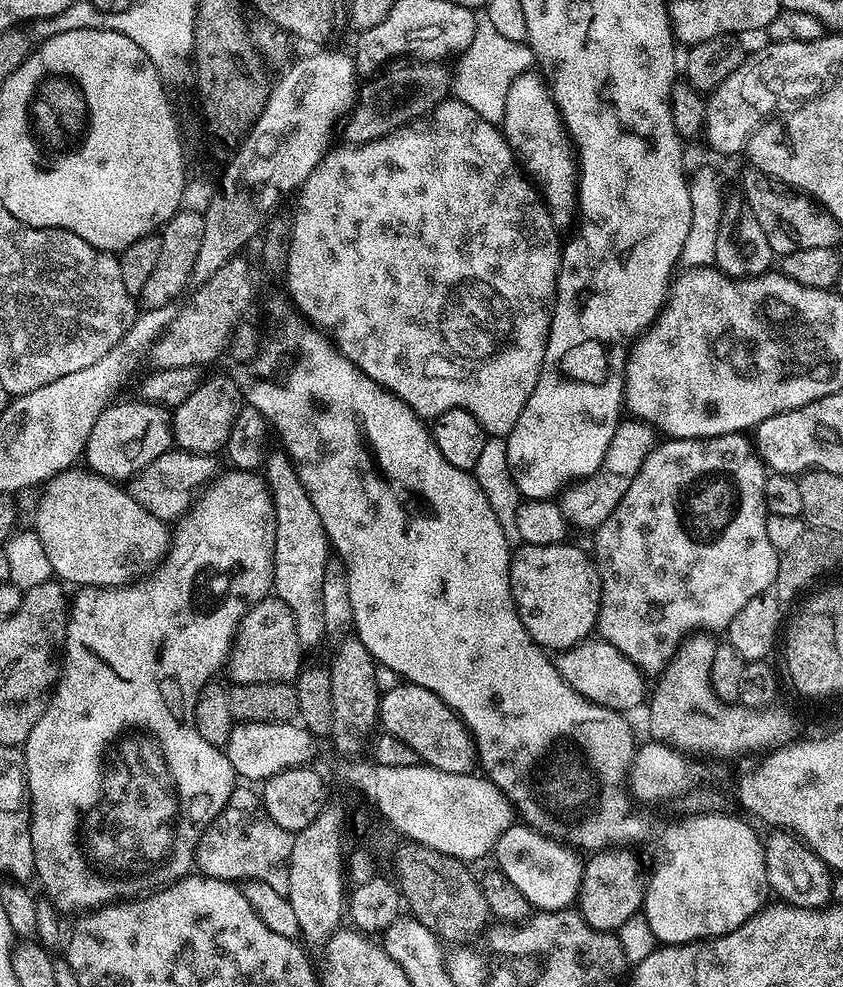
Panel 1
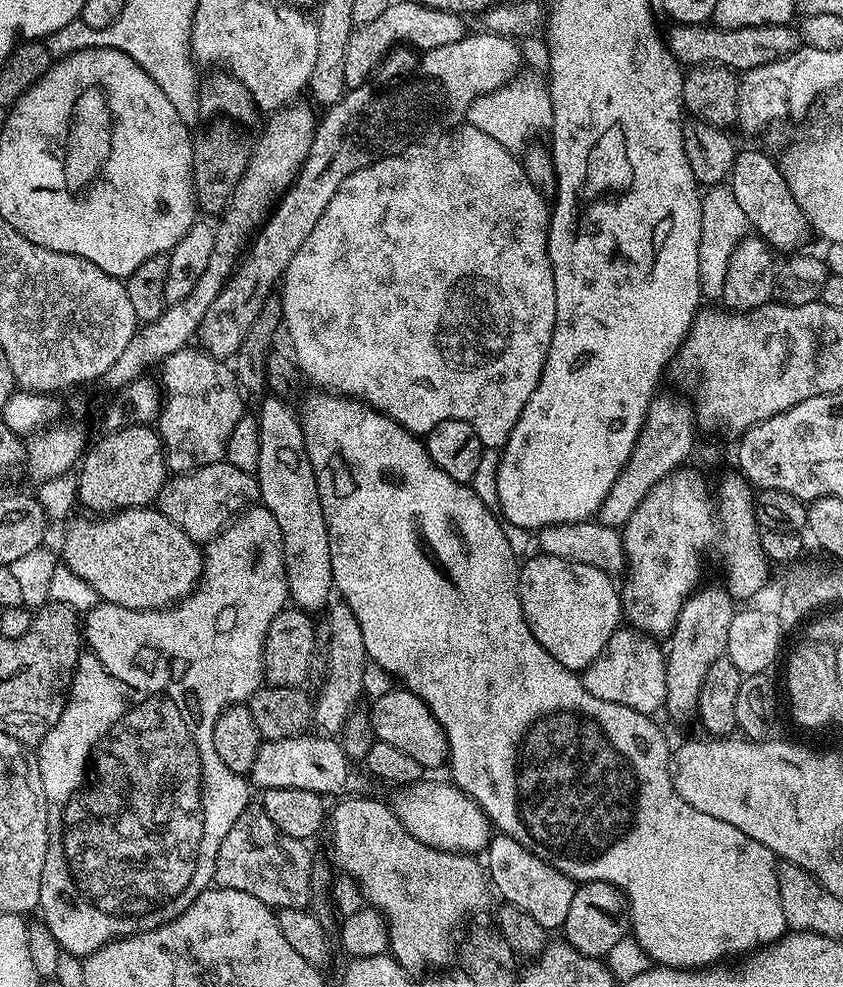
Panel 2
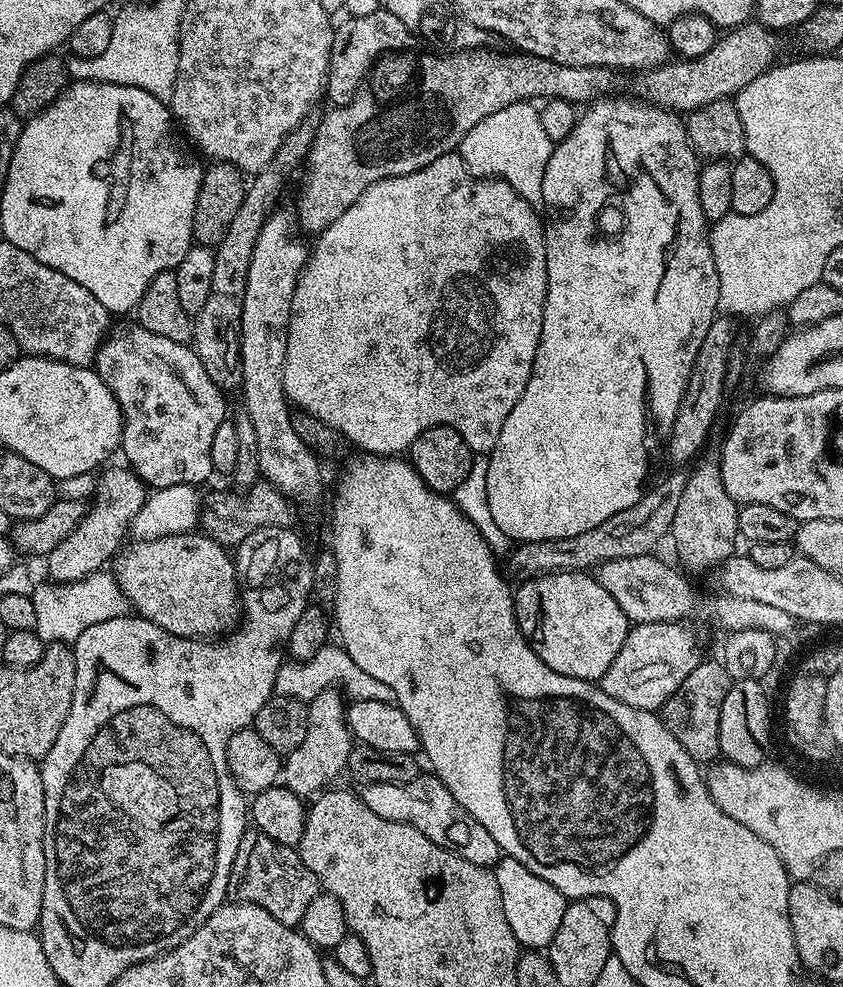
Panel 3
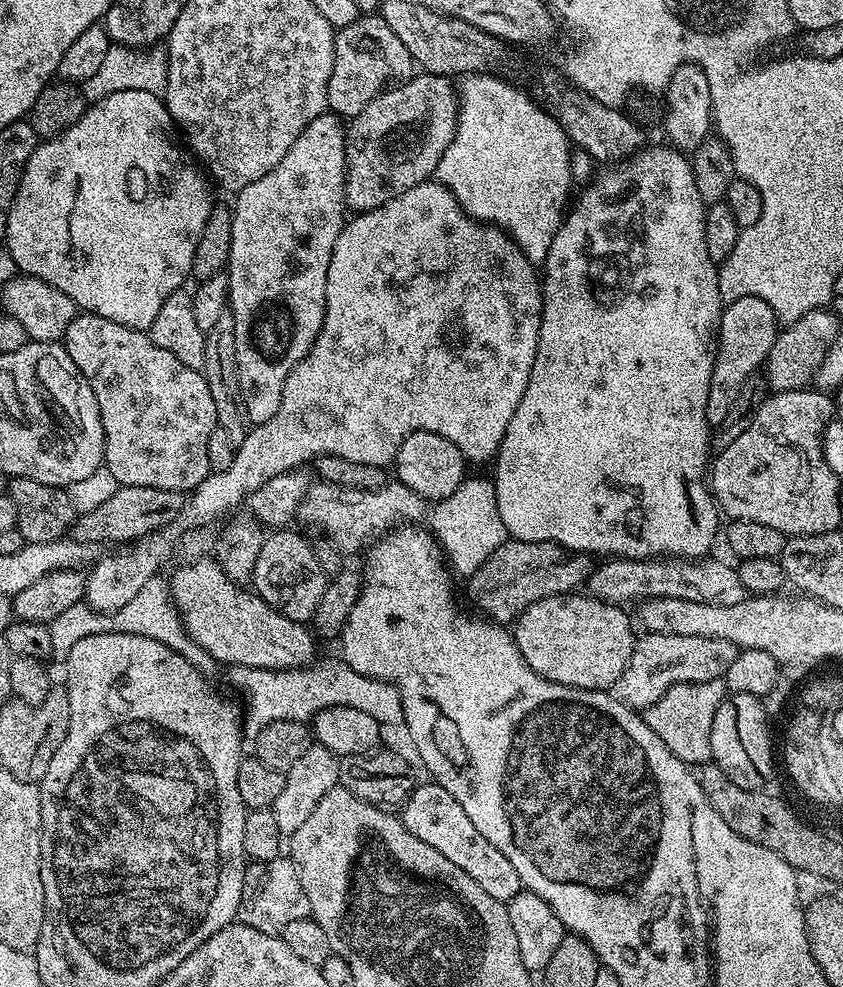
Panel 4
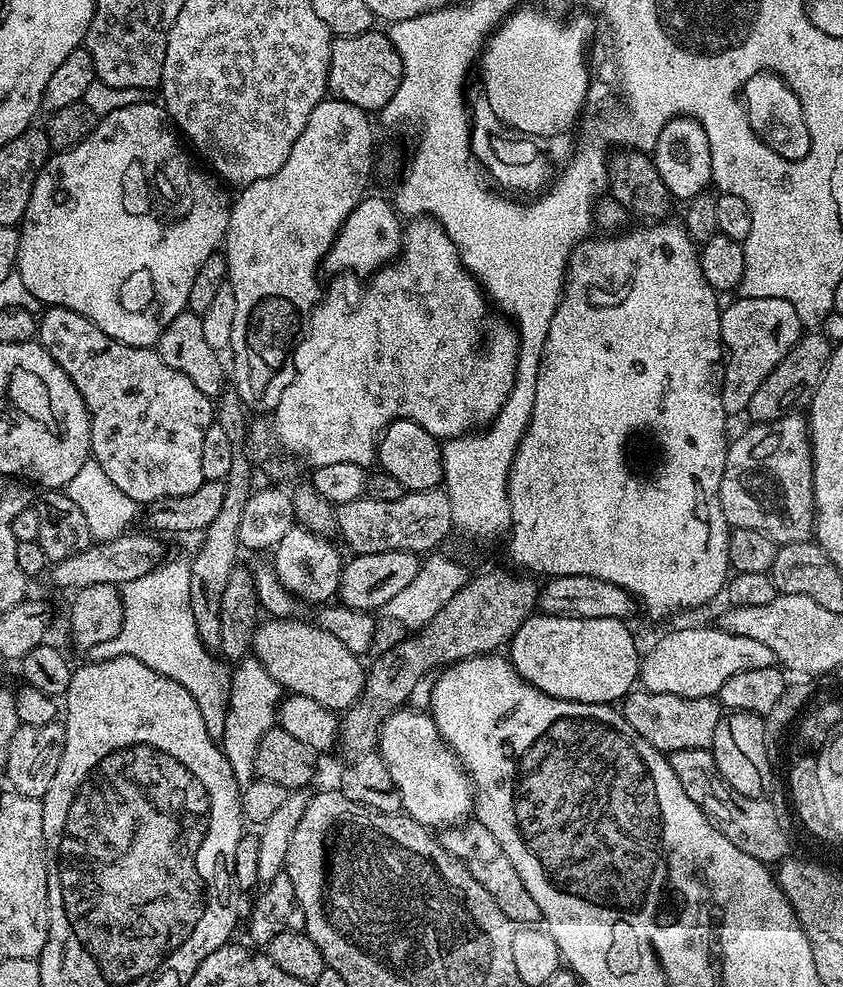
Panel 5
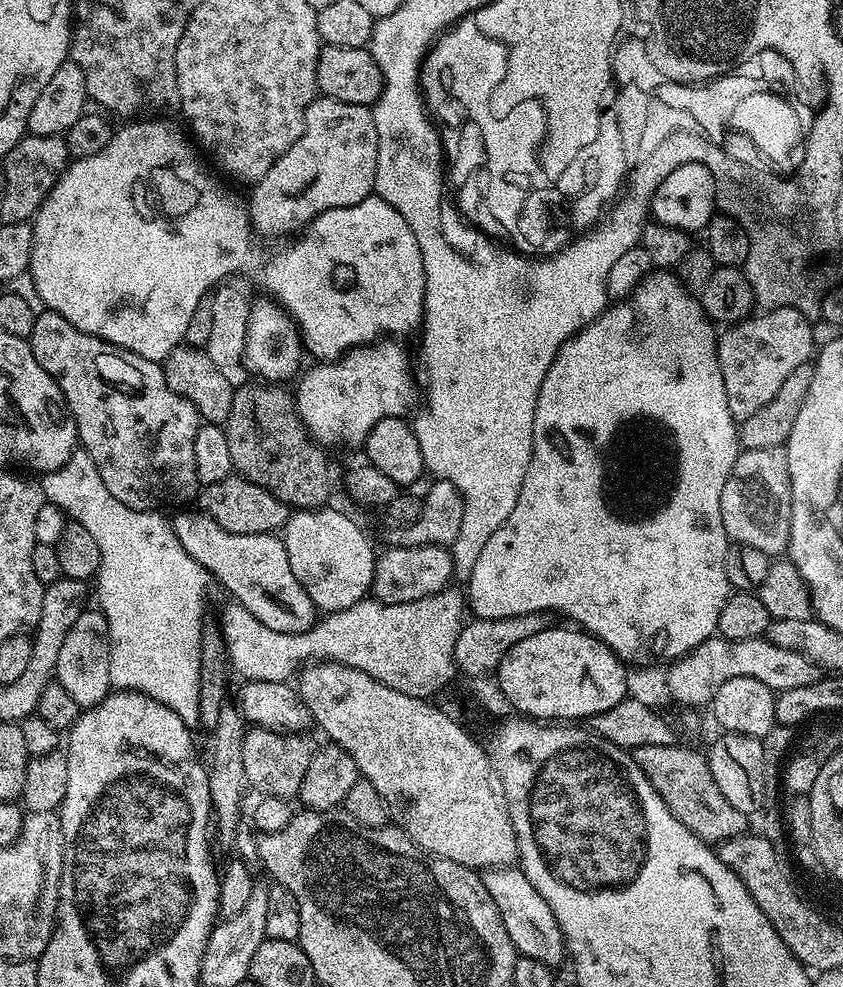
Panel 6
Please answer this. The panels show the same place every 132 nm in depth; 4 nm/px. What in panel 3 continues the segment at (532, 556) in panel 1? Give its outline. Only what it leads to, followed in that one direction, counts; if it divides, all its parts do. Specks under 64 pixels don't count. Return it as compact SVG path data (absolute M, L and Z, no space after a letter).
M584 570L574 572L543 572L525 580L514 592L516 621L532 645L534 654L570 678L599 682L602 674L610 670L610 662L622 650L630 627L627 614L614 602L595 575Z

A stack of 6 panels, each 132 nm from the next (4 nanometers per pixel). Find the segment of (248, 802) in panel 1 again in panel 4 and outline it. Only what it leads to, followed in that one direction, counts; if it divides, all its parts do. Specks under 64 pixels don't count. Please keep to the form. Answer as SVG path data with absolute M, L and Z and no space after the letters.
M291 859L255 861L245 867L242 898L236 911L239 923L254 926L254 930L280 934L290 922L309 916L310 898L306 898L306 890L302 890L302 878L298 878L298 870Z

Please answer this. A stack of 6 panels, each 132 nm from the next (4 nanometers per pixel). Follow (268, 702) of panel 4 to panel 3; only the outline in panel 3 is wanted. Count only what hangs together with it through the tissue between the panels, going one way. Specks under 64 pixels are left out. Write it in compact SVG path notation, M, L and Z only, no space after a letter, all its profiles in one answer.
M329 642L308 660L288 660L281 664L275 676L275 693L281 696L294 697L305 702L317 697L328 688L339 688L351 701L380 701L395 703L396 695L390 686L384 685L378 678L371 677L366 670L361 670L354 660L340 645Z

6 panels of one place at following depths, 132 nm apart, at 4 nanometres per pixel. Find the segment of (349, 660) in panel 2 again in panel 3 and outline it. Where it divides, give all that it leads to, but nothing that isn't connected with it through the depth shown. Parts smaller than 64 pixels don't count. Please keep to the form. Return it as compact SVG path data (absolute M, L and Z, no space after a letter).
M335 687L307 701L306 707L306 738L283 757L282 784L301 798L312 798L325 791L340 771L347 769L354 741L348 728L345 697Z

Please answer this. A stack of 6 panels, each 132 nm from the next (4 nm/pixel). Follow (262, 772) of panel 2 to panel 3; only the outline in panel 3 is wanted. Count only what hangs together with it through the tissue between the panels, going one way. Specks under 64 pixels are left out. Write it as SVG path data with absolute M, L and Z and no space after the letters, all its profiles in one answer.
M421 774L414 782L395 784L394 782L361 783L358 788L360 800L378 814L378 818L386 818L390 822L402 822L414 826L430 842L442 846L456 856L466 858L466 862L474 862L474 866L491 869L500 861L502 855L498 842L490 838L490 830L475 820L466 809L446 790L446 786L435 774Z

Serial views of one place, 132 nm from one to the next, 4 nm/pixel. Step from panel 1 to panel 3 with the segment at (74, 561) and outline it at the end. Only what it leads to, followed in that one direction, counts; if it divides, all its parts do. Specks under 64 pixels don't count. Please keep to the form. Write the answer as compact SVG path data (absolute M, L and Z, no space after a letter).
M193 530L153 540L138 540L129 543L115 557L115 564L114 575L117 584L134 609L135 615L162 626L170 634L216 638L235 629L242 619L240 583L236 581L236 561L225 545L219 544L207 534Z

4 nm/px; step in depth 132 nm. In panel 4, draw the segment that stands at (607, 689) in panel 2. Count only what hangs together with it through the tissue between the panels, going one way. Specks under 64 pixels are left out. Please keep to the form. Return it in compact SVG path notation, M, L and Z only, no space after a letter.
M648 632L644 637L635 641L630 662L626 670L620 675L618 685L619 695L629 708L643 710L650 707L666 690L675 684L682 682L706 682L707 680L718 680L723 677L726 670L730 670L730 662L734 662L737 649L734 642L726 642L726 638L698 638L697 636L679 636L678 634L658 634L657 632Z

